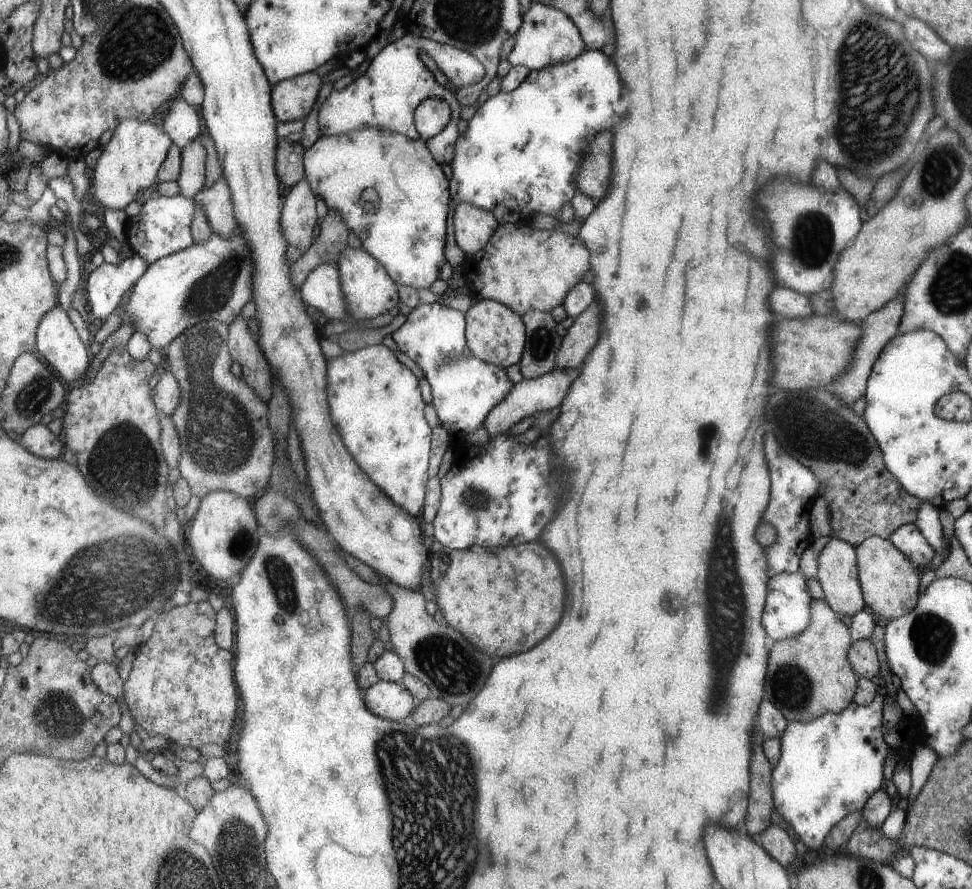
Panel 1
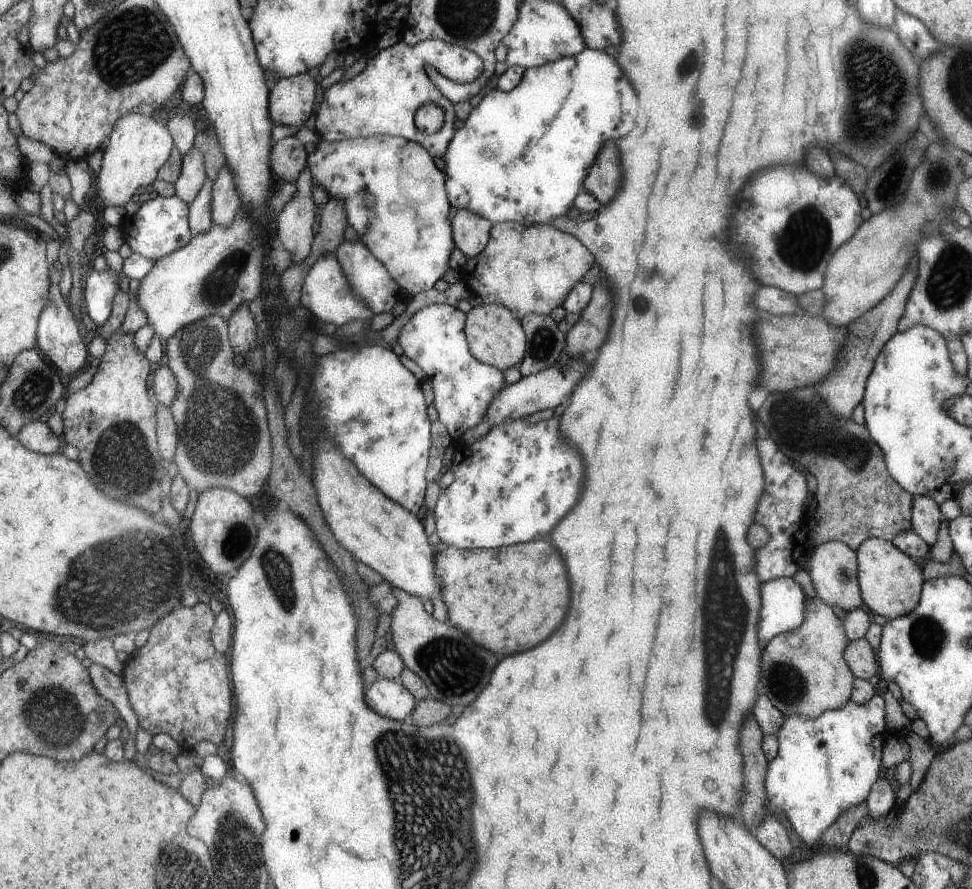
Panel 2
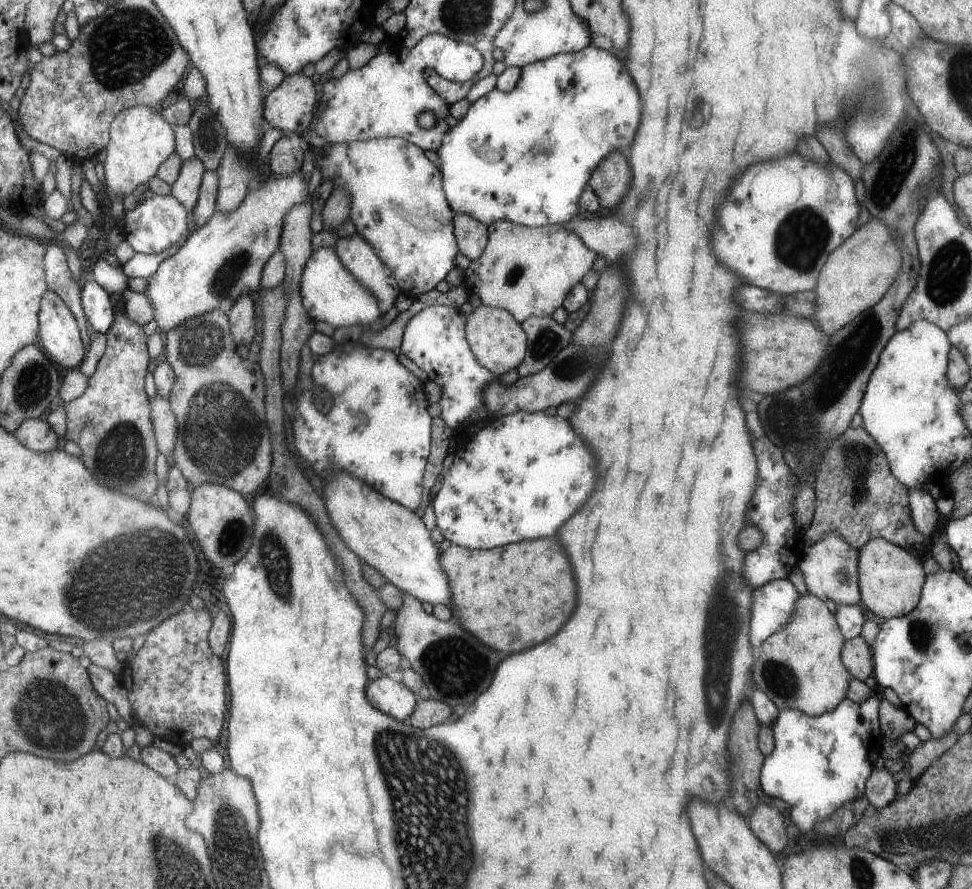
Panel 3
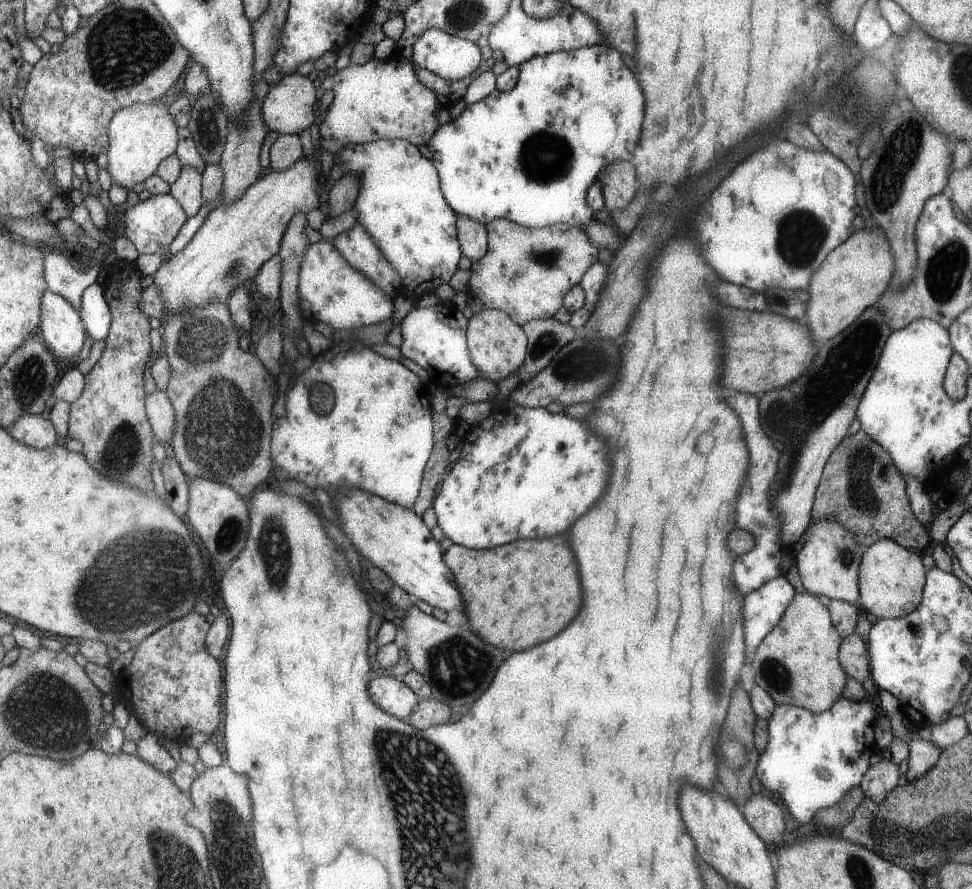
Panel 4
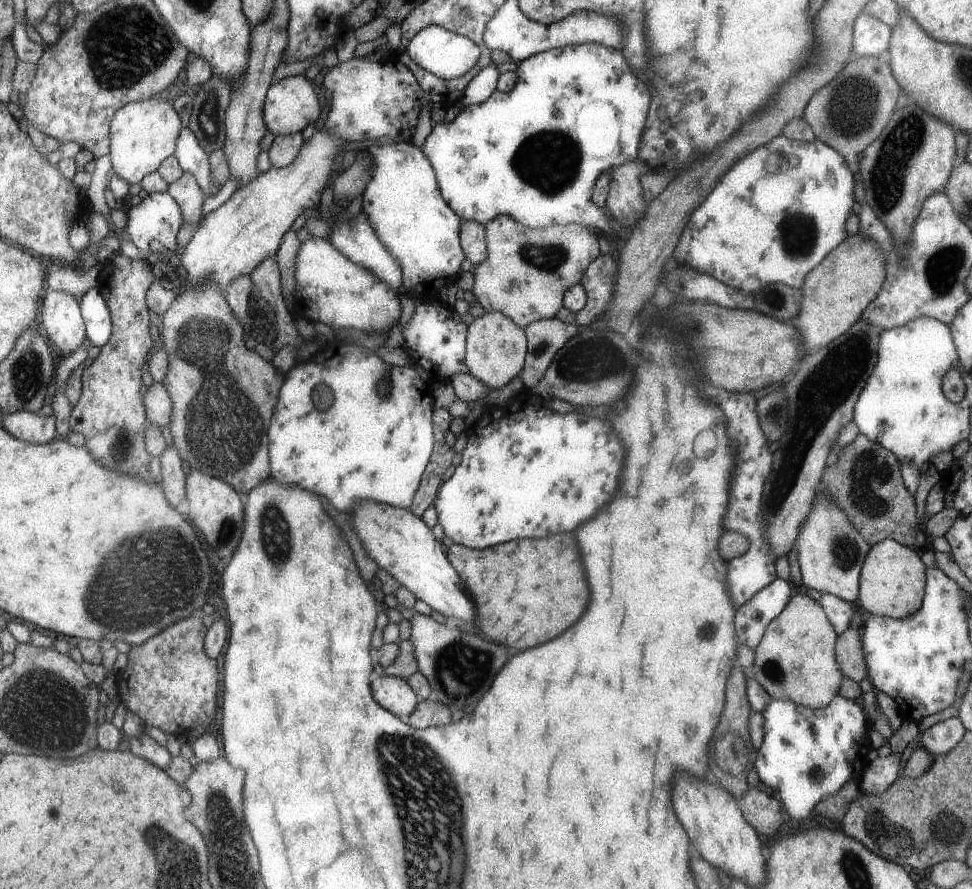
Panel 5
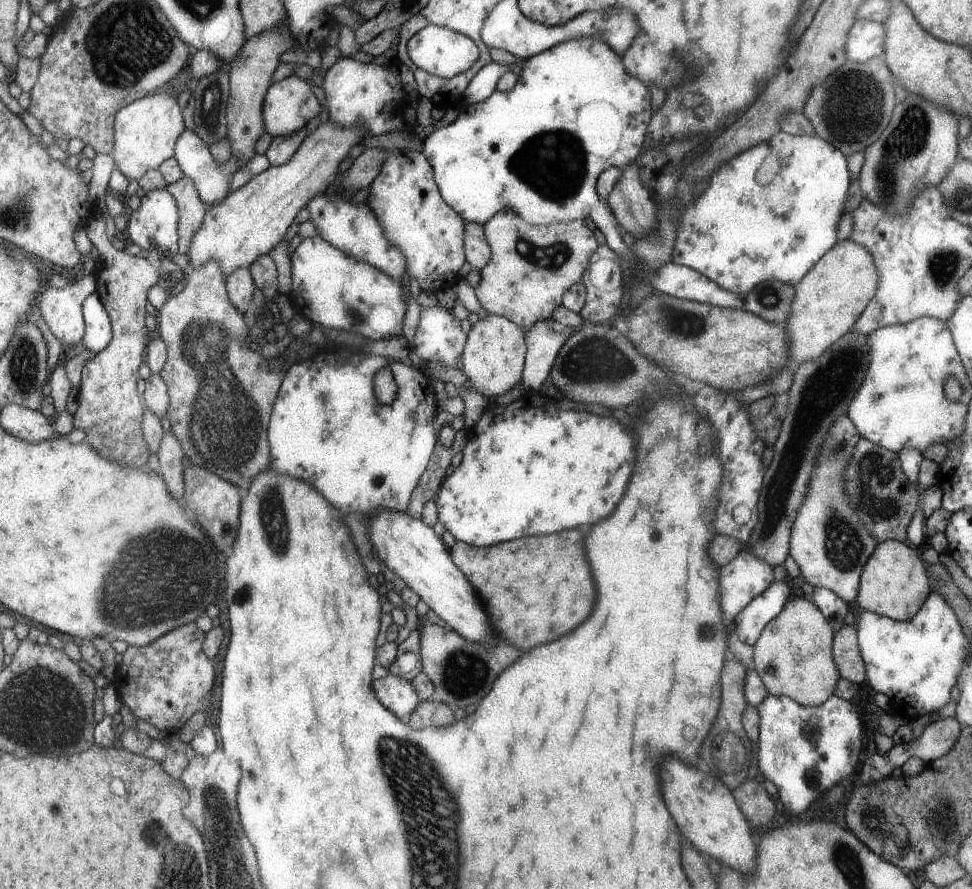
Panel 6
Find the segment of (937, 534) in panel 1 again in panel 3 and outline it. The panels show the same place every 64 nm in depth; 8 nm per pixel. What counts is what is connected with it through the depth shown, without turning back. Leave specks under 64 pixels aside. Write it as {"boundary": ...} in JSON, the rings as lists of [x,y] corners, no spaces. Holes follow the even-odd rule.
{"boundary":[[[924,490],[909,491],[910,515],[923,538],[932,538],[937,532],[941,515],[935,508],[935,501]]]}

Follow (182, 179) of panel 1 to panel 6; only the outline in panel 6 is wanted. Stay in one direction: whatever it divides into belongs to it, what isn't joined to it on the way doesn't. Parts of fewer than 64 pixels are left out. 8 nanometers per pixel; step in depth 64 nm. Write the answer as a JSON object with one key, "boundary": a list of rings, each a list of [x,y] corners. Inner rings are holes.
{"boundary":[[[183,176],[181,180],[166,185],[178,206],[178,253],[186,254],[191,236],[197,232],[206,208],[197,196],[192,180]]]}

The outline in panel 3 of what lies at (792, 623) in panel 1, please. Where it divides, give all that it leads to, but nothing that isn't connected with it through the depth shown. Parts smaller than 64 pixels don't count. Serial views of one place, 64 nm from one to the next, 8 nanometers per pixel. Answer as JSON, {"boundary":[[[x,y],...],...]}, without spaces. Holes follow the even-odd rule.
{"boundary":[[[773,579],[754,588],[751,609],[750,646],[757,652],[761,642],[794,621],[797,592],[788,579]]]}

